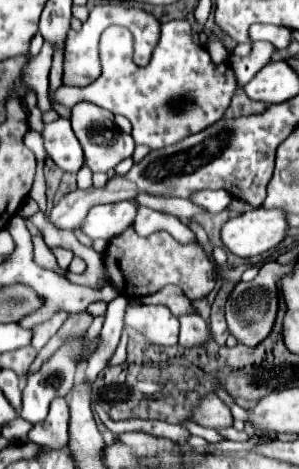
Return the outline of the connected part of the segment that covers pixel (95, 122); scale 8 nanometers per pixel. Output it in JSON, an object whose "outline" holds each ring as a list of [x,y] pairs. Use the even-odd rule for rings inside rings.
{"outline":[[[79,101],[71,107],[71,125],[73,125],[73,131],[77,135],[77,139],[81,141],[81,147],[85,151],[85,159],[87,159],[87,165],[91,167],[91,171],[103,171],[107,173],[109,169],[113,169],[119,161],[123,161],[125,157],[133,155],[133,137],[125,131],[121,131],[115,121],[113,121],[113,113],[109,111],[103,111],[101,107],[93,105],[93,103],[87,103],[87,101]]]}

